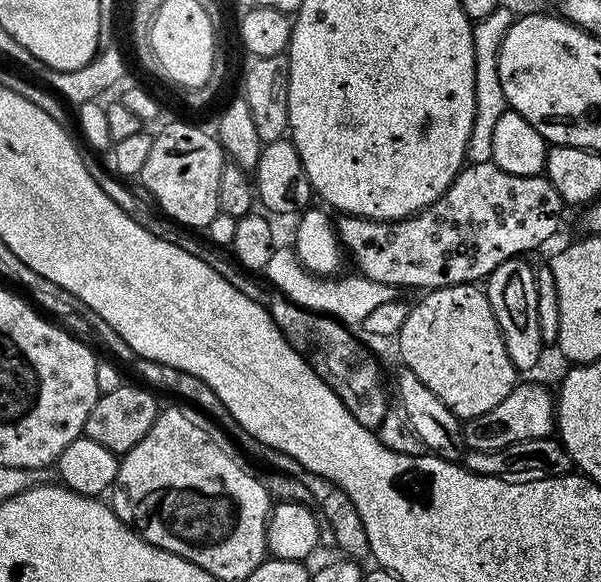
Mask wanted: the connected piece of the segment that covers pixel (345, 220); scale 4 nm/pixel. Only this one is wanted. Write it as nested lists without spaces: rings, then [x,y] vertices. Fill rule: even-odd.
[[[484,162],[484,164],[468,163],[459,171],[457,178],[449,186],[449,190],[445,190],[445,194],[441,198],[437,198],[437,202],[433,202],[429,207],[416,212],[414,216],[407,216],[403,220],[394,222],[384,222],[382,220],[366,220],[360,216],[340,215],[338,217],[339,220],[337,220],[337,231],[339,242],[343,245],[350,263],[352,260],[359,267],[356,268],[358,275],[369,278],[373,282],[391,284],[396,290],[403,290],[403,288],[430,290],[433,288],[444,288],[450,284],[475,284],[476,282],[486,281],[491,272],[497,270],[497,266],[501,266],[501,262],[522,257],[524,254],[527,254],[523,252],[531,252],[534,248],[541,247],[546,240],[553,239],[555,231],[559,228],[559,219],[562,218],[563,211],[565,211],[563,199],[559,197],[557,190],[553,190],[553,182],[549,182],[546,175],[518,176],[517,174],[509,174],[490,162]]]

